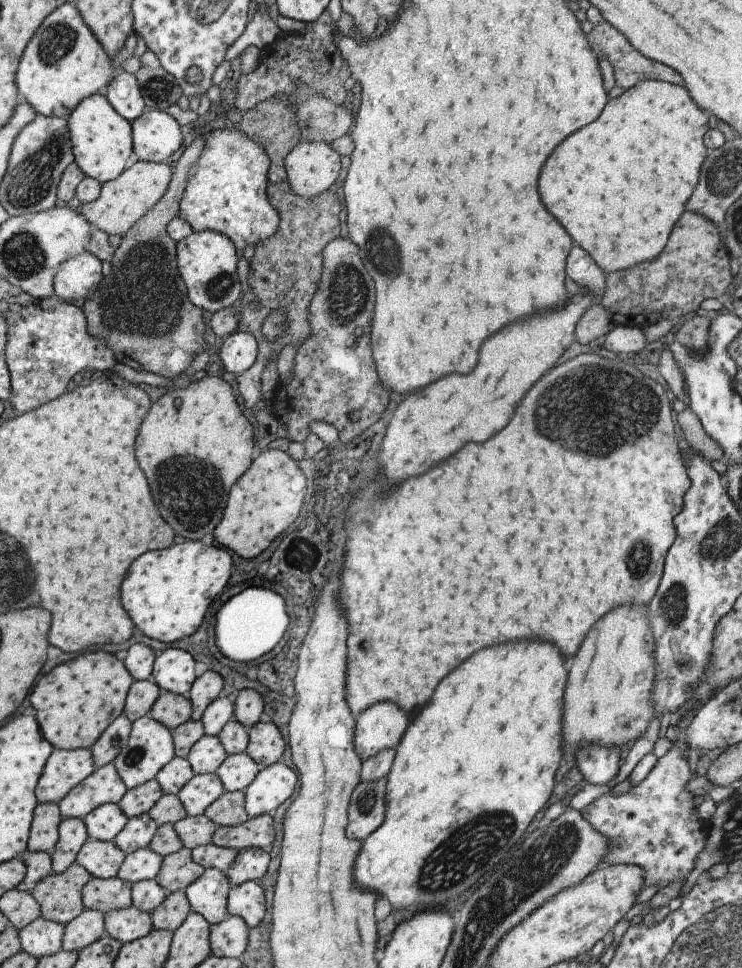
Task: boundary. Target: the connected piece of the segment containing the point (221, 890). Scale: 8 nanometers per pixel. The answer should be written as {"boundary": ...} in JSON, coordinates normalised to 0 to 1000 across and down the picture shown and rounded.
{"boundary":[[[275,898],[247,919],[256,940],[271,945],[282,956],[292,955],[306,945],[305,928],[311,913],[305,903],[292,898]]]}

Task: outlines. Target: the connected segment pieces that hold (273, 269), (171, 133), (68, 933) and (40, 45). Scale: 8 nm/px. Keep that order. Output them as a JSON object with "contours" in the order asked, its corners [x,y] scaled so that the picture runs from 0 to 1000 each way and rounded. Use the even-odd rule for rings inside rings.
{"contours":[[[[387,187],[360,189],[358,201],[363,211],[373,218],[375,235],[371,242],[360,247],[345,250],[341,264],[334,271],[332,284],[334,300],[325,303],[319,342],[336,344],[346,351],[346,366],[341,376],[330,384],[318,387],[319,403],[327,411],[333,421],[341,421],[350,408],[350,390],[363,372],[372,372],[372,368],[381,357],[395,355],[404,357],[418,346],[418,337],[414,331],[415,316],[425,302],[431,281],[434,280],[434,256],[457,242],[457,208],[446,197],[435,197],[419,205],[404,204],[392,198]],[[341,309],[348,310],[349,320],[337,320]],[[381,318],[395,341],[387,341],[384,347],[376,351],[361,353],[352,346],[352,333],[365,320]]],[[[193,114],[175,126],[179,164],[217,167],[245,150],[245,136],[222,115]]],[[[115,939],[86,955],[82,981],[105,982],[136,969],[140,963],[140,943]]],[[[93,3],[80,5],[50,28],[34,46],[20,73],[22,93],[50,119],[88,123],[116,99],[142,91],[152,81],[152,63]]]]}

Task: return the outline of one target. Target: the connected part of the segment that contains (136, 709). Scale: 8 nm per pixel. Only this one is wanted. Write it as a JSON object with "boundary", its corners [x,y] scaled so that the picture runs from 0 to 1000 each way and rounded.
{"boundary":[[[204,701],[178,704],[168,718],[164,737],[179,746],[199,738],[204,728],[214,719],[216,712]]]}

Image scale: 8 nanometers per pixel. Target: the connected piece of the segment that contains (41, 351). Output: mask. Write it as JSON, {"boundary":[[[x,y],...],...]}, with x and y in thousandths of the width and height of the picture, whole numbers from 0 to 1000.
{"boundary":[[[74,306],[47,309],[42,314],[30,316],[24,322],[12,322],[7,327],[8,354],[4,369],[13,386],[11,418],[26,429],[47,424],[57,417],[85,407],[90,395],[106,382],[119,385],[123,380],[127,380],[143,384],[143,382],[156,378],[158,374],[150,358],[144,357],[139,350],[117,343],[116,326],[111,319],[96,315],[90,311],[80,310]]]}

